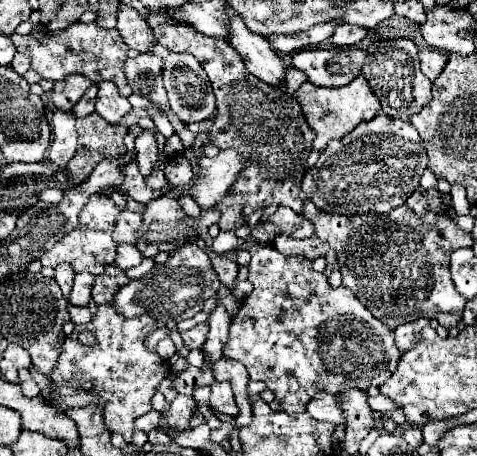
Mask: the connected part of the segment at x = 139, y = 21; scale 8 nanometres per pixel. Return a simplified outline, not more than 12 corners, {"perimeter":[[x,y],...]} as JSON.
{"perimeter":[[125,3],[119,5],[117,31],[137,53],[153,43],[147,21]]}

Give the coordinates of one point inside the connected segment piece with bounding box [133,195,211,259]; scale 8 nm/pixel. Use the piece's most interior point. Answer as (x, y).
(165, 227)

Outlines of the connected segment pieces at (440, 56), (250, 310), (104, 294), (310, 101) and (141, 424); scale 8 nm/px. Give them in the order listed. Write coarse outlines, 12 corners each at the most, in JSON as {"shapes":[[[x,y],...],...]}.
{"shapes":[[[419,51],[421,71],[435,81],[447,63],[443,51]],[[252,243],[223,347],[283,411],[381,387],[393,331],[309,259]],[[107,265],[95,277],[93,301],[111,303],[117,289],[129,283],[123,269]],[[363,75],[337,89],[307,81],[295,93],[313,149],[381,111]],[[149,411],[135,421],[147,433],[159,427],[159,411]]]}

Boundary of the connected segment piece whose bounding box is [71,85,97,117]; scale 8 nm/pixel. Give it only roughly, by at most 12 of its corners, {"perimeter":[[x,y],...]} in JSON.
{"perimeter":[[95,85],[71,109],[75,117],[95,111]]}

